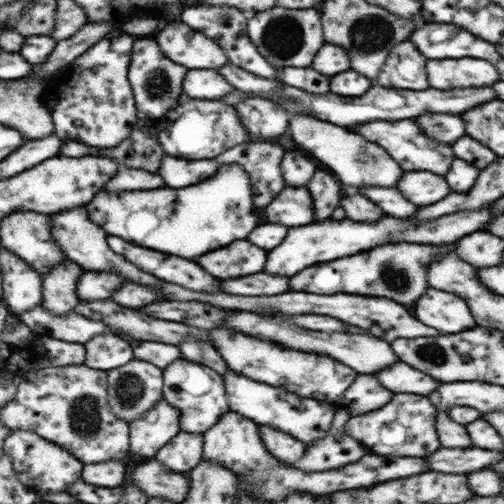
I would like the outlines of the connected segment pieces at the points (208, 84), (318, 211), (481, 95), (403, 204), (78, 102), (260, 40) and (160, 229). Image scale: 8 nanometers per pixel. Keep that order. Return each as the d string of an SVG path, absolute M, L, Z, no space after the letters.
M190 70L190 76L185 76L185 78L186 90L184 90L183 97L186 99L222 100L234 92L234 85L216 70Z
M316 170L308 188L310 188L310 194L314 198L316 220L320 220L320 222L328 220L340 202L340 184L330 174Z
M286 84L282 85L282 94L288 96L290 100L298 100L300 104L304 104L304 108L314 112L316 114L314 117L317 119L326 120L326 122L332 122L332 124L338 126L348 126L348 128L374 120L392 122L392 120L406 120L406 118L415 119L424 113L460 114L460 112L468 110L470 106L484 104L492 98L498 99L492 88L472 88L472 90L470 88L456 88L456 90L442 92L442 90L430 87L426 90L406 90L382 88L382 86L374 86L374 84L360 98L342 98L342 96L336 96L336 94L318 96L318 94L308 94L300 88L286 86Z
M358 188L360 194L364 194L366 198L370 198L372 202L376 202L386 214L394 216L394 218L408 218L414 212L418 212L416 204L410 204L396 188Z
M111 30L102 40L73 60L70 90L74 100L58 100L50 112L52 120L56 122L56 136L98 148L116 146L130 136L132 126L138 122L138 108L127 78L135 39L133 35L121 30Z
M274 7L251 14L247 19L246 34L258 52L274 67L306 68L313 63L314 56L324 46L321 12L319 7L290 9Z
M236 166L222 168L214 180L206 180L206 184L196 184L194 188L158 188L158 190L140 190L140 192L98 192L86 208L90 210L90 221L96 220L110 236L118 236L126 242L134 242L144 248L152 248L164 254L174 254L180 258L196 260L198 256L224 248L234 240L248 238L248 234L256 228L256 220L260 210L252 204L252 190L248 174Z

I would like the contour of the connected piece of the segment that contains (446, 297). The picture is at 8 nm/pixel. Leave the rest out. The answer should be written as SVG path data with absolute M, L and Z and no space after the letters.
M428 288L428 292L422 294L414 306L414 314L422 324L432 326L442 334L456 334L476 327L464 300L434 288Z

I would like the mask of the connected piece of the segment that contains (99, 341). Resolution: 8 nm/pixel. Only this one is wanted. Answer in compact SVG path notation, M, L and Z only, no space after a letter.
M114 334L94 336L84 345L86 348L84 363L90 368L110 371L130 363L135 358L131 342L126 342Z

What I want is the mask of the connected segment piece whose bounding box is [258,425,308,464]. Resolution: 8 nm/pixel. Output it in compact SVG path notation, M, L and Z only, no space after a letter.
M258 425L261 436L266 444L266 450L274 457L284 463L294 464L305 454L306 444L286 434L277 428Z

